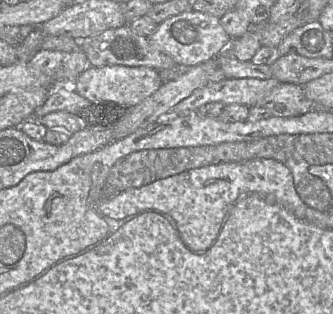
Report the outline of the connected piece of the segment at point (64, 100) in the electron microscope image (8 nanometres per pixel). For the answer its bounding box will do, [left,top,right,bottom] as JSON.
[31,84,91,120]

